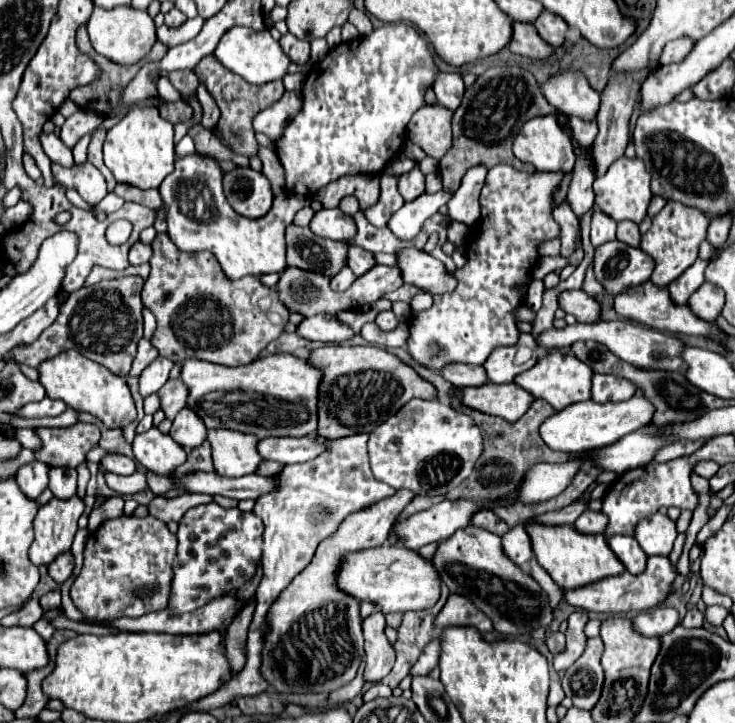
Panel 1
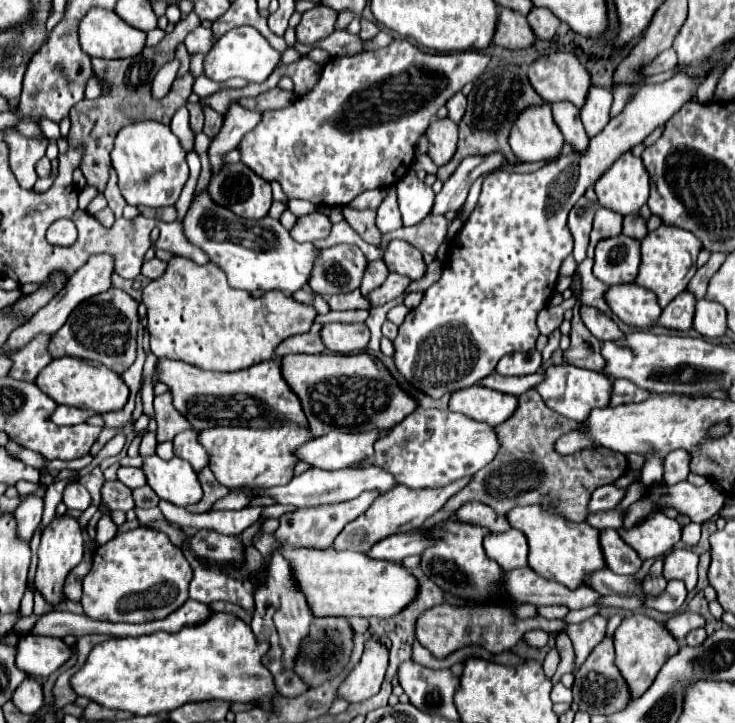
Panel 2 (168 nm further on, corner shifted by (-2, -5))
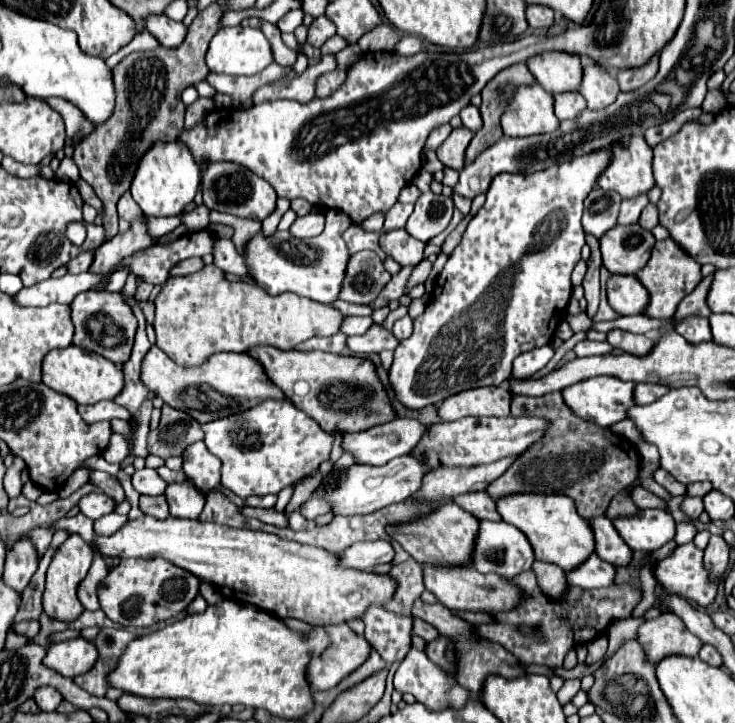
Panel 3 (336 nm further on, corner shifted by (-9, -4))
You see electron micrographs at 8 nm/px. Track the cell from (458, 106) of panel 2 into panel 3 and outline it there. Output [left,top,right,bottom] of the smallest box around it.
[461,105,483,133]

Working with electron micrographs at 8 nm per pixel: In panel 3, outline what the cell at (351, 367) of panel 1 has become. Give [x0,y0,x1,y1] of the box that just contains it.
[247,347,395,433]

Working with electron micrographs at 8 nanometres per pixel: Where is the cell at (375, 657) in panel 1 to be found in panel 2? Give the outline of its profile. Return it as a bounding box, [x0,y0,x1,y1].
[338,638,388,702]

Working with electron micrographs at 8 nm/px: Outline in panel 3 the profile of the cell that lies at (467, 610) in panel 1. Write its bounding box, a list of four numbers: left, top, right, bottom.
[413,599,525,695]

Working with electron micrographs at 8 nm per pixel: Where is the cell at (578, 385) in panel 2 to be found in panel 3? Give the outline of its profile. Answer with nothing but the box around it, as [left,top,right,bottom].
[563,377,635,427]

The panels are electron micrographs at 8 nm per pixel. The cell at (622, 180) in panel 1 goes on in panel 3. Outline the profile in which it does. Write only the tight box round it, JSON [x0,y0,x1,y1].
[597,135,655,199]

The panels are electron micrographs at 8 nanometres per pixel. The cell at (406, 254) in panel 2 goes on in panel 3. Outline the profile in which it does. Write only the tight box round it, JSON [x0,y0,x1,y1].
[379,229,425,267]

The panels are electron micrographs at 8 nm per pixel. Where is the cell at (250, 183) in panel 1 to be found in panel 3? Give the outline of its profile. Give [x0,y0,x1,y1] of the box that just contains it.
[201,163,277,221]

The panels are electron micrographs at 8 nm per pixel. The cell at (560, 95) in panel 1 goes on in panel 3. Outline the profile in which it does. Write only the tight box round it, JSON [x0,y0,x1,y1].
[527,51,583,93]

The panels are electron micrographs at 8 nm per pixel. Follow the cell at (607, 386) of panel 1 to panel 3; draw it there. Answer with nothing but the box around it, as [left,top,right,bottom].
[635,383,669,405]

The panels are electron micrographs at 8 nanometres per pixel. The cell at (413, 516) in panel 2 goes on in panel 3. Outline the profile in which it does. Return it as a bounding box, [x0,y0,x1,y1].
[415,455,517,503]

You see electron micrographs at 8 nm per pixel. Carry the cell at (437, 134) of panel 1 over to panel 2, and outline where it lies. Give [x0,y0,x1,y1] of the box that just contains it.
[424,118,458,166]

